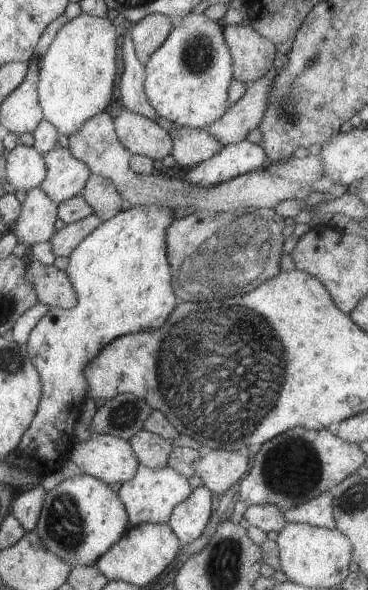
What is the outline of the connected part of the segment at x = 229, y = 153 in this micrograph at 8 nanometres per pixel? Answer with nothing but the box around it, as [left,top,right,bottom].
[183,139,267,186]

